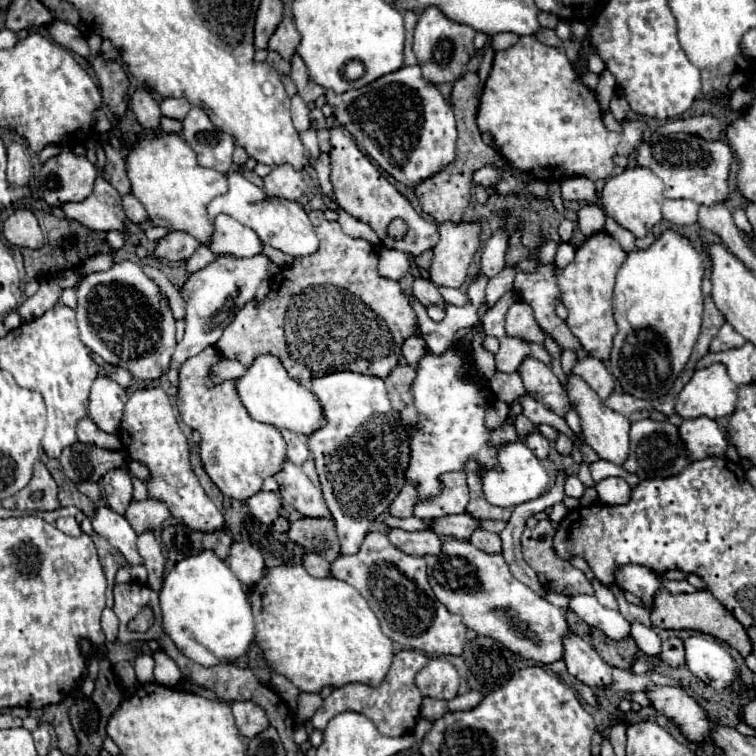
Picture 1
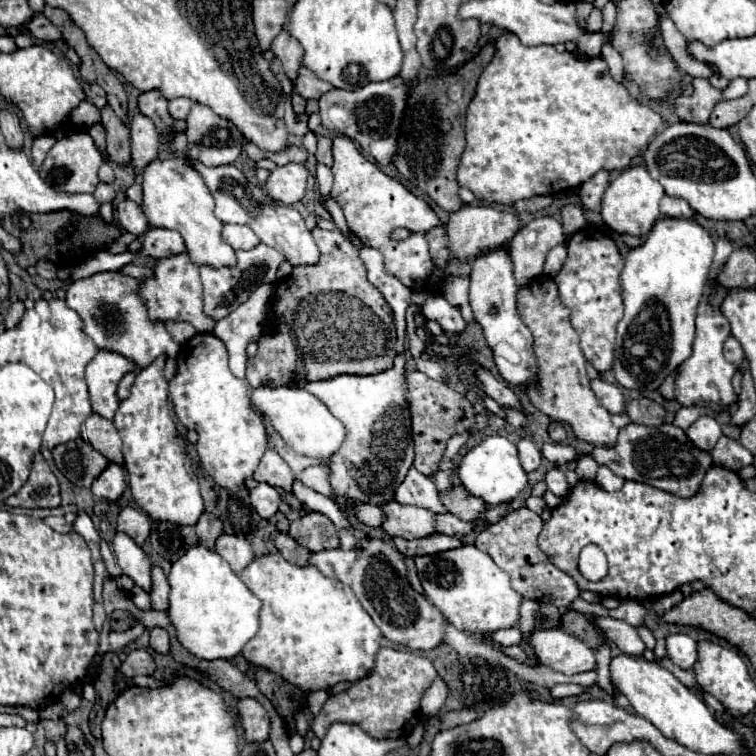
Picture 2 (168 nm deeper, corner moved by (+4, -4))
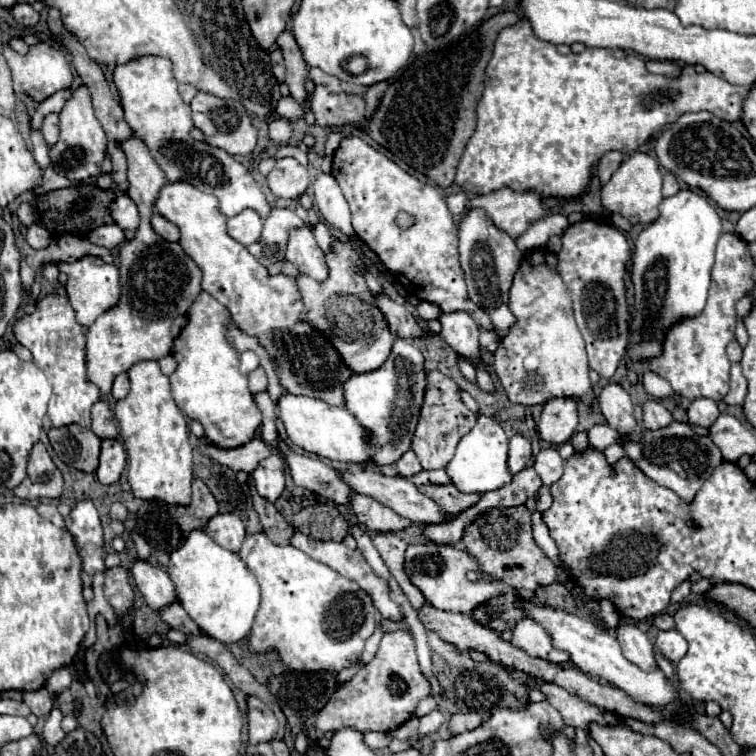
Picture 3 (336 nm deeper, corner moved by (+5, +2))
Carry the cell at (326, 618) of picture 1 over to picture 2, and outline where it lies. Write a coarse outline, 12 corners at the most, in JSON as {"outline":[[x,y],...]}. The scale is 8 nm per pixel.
{"outline":[[279,553],[249,663],[303,691],[373,671],[383,635],[351,587]]}

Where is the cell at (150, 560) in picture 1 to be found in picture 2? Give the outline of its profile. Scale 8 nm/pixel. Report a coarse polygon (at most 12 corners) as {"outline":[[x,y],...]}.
{"outline":[[161,567],[151,569],[151,607],[167,611],[169,583]]}

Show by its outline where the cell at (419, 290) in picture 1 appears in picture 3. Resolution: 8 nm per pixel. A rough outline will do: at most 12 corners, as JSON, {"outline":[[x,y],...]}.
{"outline":[[442,313],[442,339],[476,369],[482,389],[492,379],[482,363],[478,325],[468,313]]}

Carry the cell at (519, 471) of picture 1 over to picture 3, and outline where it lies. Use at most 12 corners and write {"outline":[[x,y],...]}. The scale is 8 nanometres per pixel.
{"outline":[[478,415],[446,465],[462,493],[496,491],[512,479],[508,437]]}

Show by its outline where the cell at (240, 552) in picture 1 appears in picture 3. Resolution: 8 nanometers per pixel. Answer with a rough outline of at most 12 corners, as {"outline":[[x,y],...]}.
{"outline":[[236,513],[214,515],[206,533],[234,553],[246,537]]}

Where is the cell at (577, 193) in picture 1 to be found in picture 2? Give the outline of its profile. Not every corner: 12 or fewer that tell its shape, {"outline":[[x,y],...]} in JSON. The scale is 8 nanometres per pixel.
{"outline":[[599,171],[579,187],[589,211],[601,209],[609,173]]}

